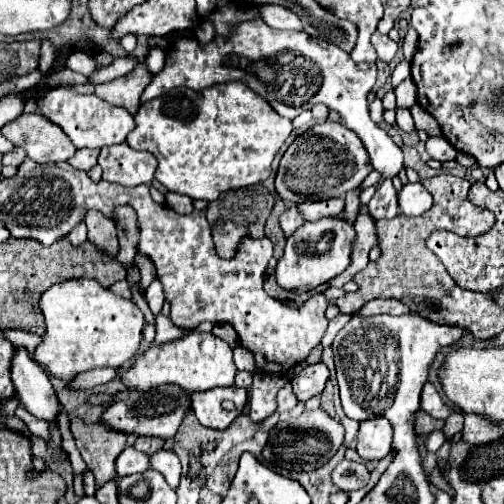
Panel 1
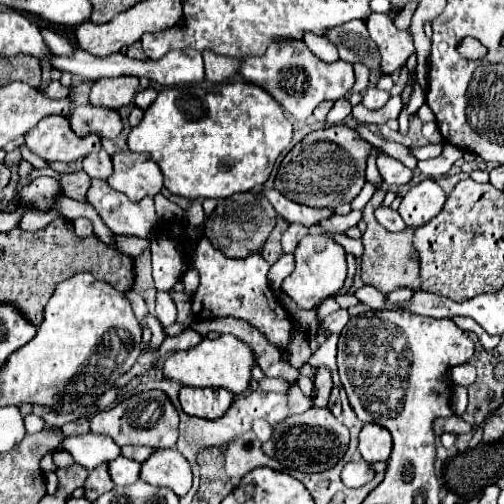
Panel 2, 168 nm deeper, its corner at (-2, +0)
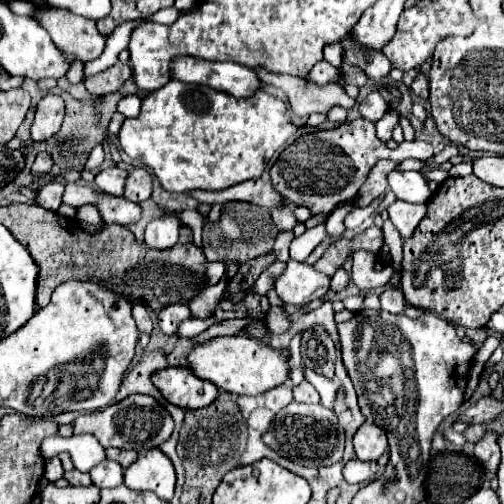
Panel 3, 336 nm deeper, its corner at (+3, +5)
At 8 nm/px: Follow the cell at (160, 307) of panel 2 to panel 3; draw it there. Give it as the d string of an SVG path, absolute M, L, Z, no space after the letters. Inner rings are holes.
M173 304L169 308L163 308L157 316L159 320L159 328L167 334L167 336L177 336L177 328L183 320L191 318L191 312L185 304Z

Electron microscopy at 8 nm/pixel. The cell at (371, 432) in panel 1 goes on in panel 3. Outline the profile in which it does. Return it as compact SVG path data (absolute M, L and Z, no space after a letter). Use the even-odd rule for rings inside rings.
M365 422L353 436L353 446L359 460L379 460L387 450L387 436L377 424Z

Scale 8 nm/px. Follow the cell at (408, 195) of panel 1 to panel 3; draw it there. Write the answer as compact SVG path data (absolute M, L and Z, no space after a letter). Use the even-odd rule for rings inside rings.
M395 200L389 208L389 220L395 224L395 228L399 230L403 240L409 240L409 236L413 234L413 230L417 228L417 224L421 222L421 218L425 216L427 206L425 204L405 204L403 200Z

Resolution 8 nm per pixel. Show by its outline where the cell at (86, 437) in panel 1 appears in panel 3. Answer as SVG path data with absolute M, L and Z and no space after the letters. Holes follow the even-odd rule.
M71 470L71 472L65 472L63 478L71 484L71 486L89 486L91 480L89 480L89 474L85 472L79 472L79 470Z

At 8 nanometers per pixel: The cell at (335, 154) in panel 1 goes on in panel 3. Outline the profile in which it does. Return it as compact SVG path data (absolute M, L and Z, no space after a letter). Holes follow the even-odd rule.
M357 118L353 122L343 122L333 130L319 130L303 134L295 140L295 144L287 146L277 162L273 164L271 184L273 188L291 204L309 208L311 216L329 216L339 204L355 200L359 188L367 180L371 168L379 160L403 162L407 158L429 160L433 156L431 144L423 140L401 142L395 150L389 150L385 142L381 142L375 134L375 124Z

